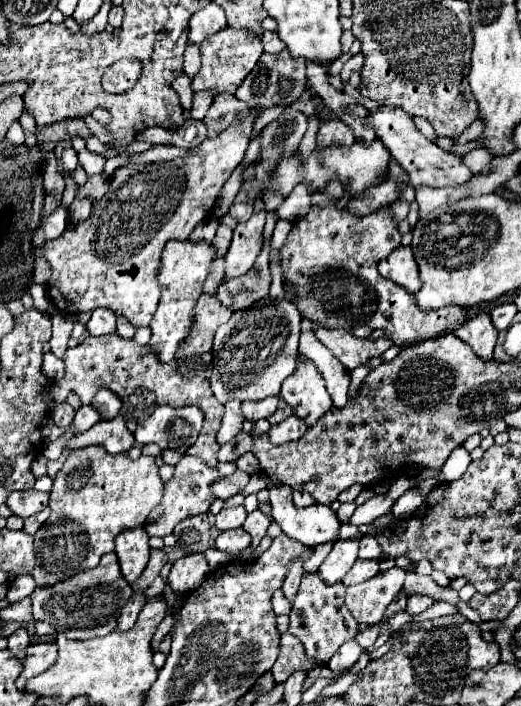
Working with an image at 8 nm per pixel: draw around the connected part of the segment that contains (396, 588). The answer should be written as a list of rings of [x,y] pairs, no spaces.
[[[392,567],[388,571],[380,571],[372,579],[348,587],[346,589],[346,607],[354,615],[358,623],[374,625],[380,623],[386,607],[398,597],[406,571],[400,567]]]

